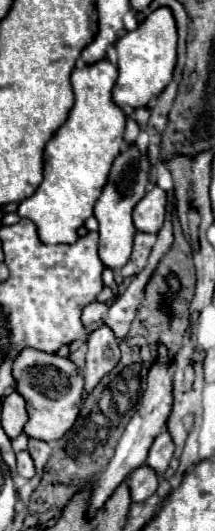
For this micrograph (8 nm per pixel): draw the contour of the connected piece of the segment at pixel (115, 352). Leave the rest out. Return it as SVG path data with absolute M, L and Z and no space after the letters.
M100 323L88 335L88 353L86 353L86 369L84 369L84 389L90 393L104 375L108 375L116 363L120 361L120 347L114 331Z

